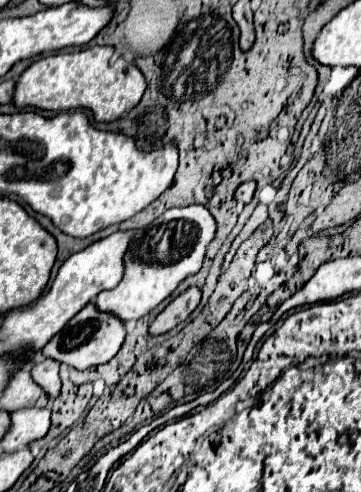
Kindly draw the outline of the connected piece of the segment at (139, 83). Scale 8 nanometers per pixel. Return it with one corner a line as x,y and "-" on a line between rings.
90,47
78,53
58,53
58,55
48,55
40,57
34,63
30,63
22,75
16,81
12,103
16,107
38,107
44,111
70,111
70,109
88,109
92,111
96,121
116,121
122,113
134,109
138,101
142,99
146,89
144,75
134,63
124,61
122,57
114,57
112,47

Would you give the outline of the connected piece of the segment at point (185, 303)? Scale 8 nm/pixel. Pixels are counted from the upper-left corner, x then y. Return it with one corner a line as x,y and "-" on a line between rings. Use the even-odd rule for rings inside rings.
190,287
186,291
182,291
180,295
176,295
168,305
166,309
154,319
150,331
152,335
162,335
170,329
174,329
178,323
186,321
188,315
196,309
196,305
200,303
200,289
198,287

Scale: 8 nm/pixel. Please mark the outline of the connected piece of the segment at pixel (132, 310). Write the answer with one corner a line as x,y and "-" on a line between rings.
202,205
174,207
164,211
146,227
138,229
124,255
124,275
118,287
102,291
94,305
102,313
114,313
116,319
128,323
140,319
164,301
188,275
194,275
204,259
208,243
214,239
216,221

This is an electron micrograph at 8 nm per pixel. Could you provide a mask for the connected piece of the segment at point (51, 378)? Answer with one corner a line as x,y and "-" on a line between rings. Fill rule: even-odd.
36,359
32,367
32,379
48,391
50,399
54,399
60,393
60,375
58,375
60,365
50,359

